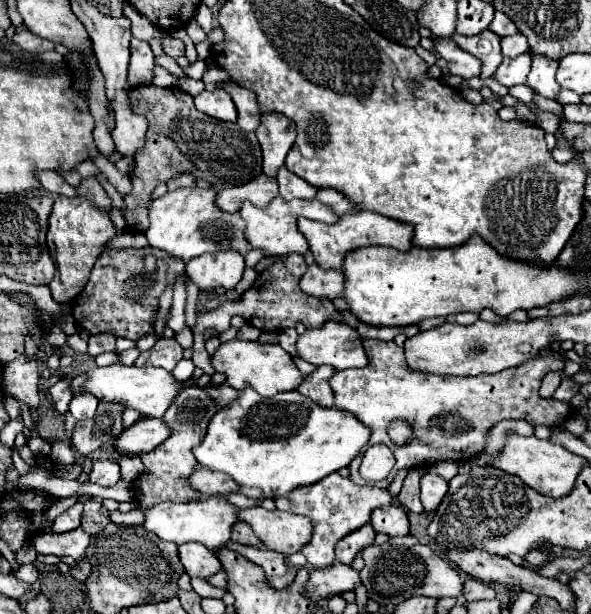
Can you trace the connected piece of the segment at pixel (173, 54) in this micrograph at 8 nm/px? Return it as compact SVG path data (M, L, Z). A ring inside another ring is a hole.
M166 38L164 40L164 44L162 44L162 48L164 48L164 54L168 54L170 58L180 58L180 56L184 56L184 44L182 44L182 40L176 40L176 38Z

